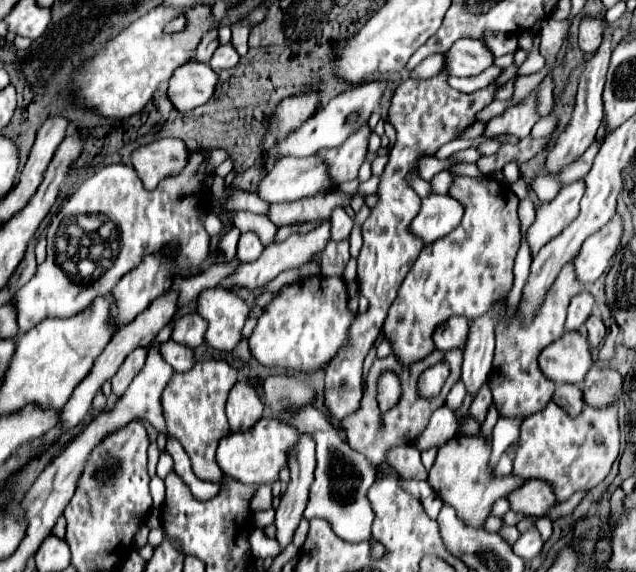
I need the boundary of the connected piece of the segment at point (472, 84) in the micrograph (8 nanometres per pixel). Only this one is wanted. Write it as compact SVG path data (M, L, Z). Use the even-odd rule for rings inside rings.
M489 67L487 71L475 75L475 77L449 77L449 85L457 91L463 91L463 93L473 93L477 89L483 89L487 85L487 79L493 79L499 75L499 67Z

